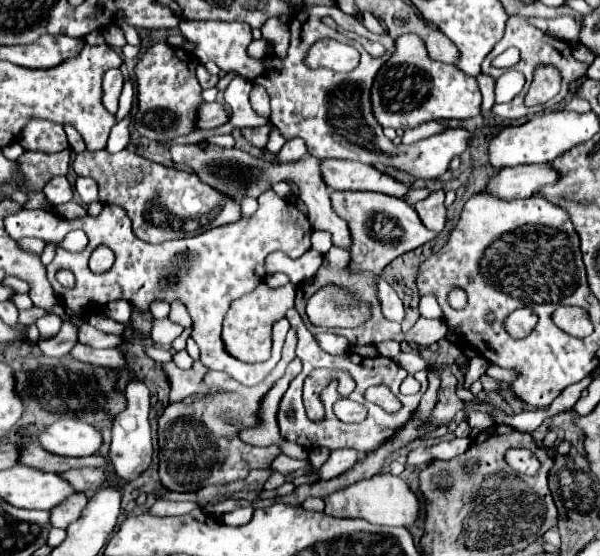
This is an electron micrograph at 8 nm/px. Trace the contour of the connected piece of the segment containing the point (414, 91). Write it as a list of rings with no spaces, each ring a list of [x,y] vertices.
[[[406,33],[396,39],[396,51],[376,73],[376,81],[372,83],[370,97],[372,97],[372,113],[376,115],[376,121],[380,121],[382,127],[392,127],[392,129],[398,129],[398,127],[410,129],[410,127],[418,127],[426,121],[470,119],[480,113],[480,103],[482,103],[482,95],[480,95],[476,79],[462,73],[454,65],[430,59],[424,41],[420,37],[416,37],[414,33]]]

